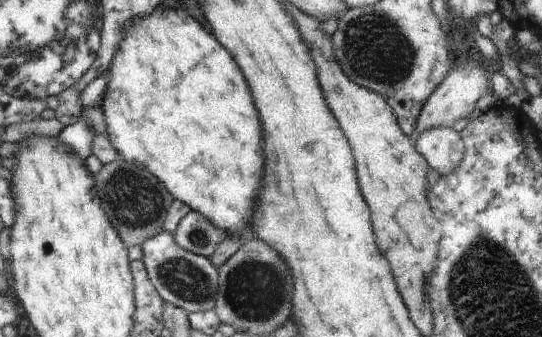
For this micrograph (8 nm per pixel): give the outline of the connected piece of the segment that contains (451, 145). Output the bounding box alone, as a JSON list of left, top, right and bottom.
[415,127,465,176]

